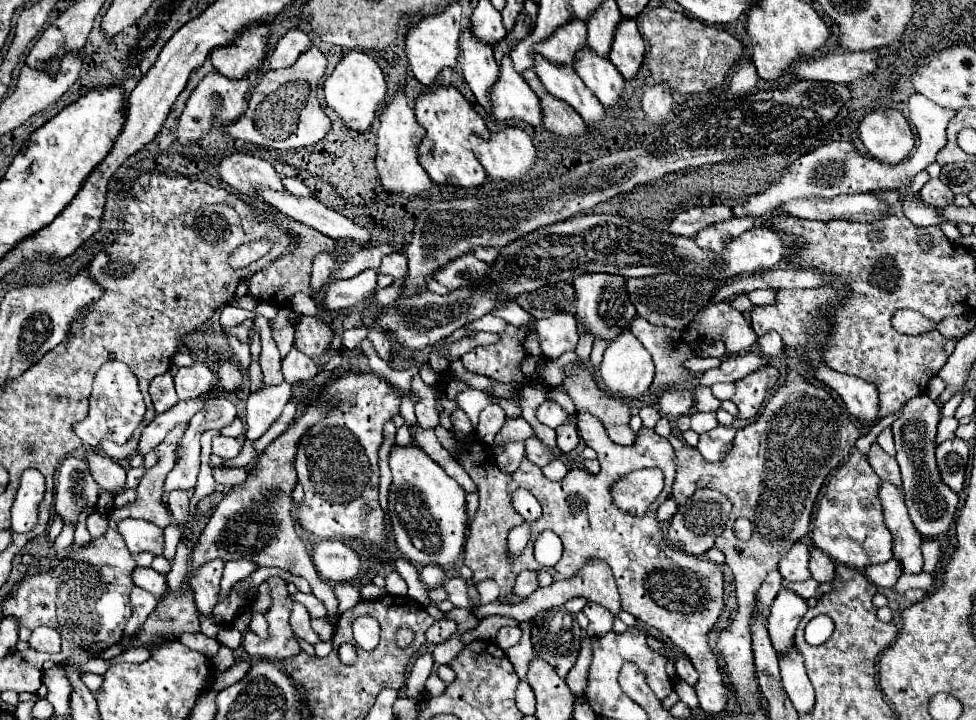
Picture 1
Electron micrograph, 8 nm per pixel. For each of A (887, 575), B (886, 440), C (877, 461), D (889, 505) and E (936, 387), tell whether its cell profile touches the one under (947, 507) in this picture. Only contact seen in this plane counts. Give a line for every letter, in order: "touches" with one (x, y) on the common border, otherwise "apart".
A: apart
B: touches (894, 440)
C: touches (900, 474)
D: touches (910, 517)
E: touches (930, 398)

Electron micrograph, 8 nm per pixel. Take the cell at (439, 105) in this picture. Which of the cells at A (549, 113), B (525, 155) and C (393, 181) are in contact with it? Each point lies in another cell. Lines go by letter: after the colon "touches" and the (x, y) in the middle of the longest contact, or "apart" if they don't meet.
A: apart
B: touches (474, 152)
C: touches (419, 145)

